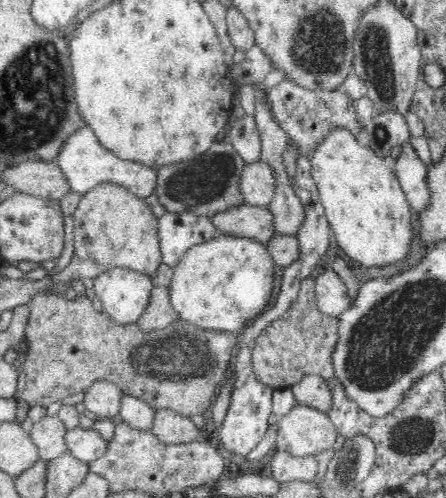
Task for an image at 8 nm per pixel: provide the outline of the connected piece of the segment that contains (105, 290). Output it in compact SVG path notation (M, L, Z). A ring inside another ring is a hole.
M113 268L93 281L95 296L102 302L103 312L115 324L137 323L148 309L153 289L150 275L127 268Z

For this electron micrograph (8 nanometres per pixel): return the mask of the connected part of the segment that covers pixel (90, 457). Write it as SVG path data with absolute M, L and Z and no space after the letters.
M80 425L67 430L65 441L70 453L88 463L98 459L107 444L107 441L94 428L86 429Z

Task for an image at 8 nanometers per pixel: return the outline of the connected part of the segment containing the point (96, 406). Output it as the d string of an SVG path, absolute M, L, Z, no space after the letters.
M105 378L97 380L84 392L85 408L95 414L96 417L109 418L110 420L119 417L124 393L117 384L114 384L114 381Z

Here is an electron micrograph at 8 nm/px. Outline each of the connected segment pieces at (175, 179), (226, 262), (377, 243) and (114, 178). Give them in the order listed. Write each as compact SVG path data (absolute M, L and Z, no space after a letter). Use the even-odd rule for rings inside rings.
M227 139L214 140L206 152L187 160L182 171L172 174L168 188L171 198L176 202L162 202L162 204L170 212L186 212L211 219L220 212L238 207L246 203L240 189L240 180L246 165L247 162Z
M221 233L207 242L189 247L173 266L169 286L171 305L183 322L212 331L230 331L237 334L240 328L250 326L264 313L272 300L276 282L276 263L270 252L271 246L254 237L242 237Z
M332 124L308 157L312 180L340 249L366 266L402 261L414 239L414 212L384 157L378 156L370 145L360 144L357 135L341 124Z
M83 126L73 132L65 145L61 148L57 161L62 171L68 175L68 181L72 185L72 191L84 195L88 190L102 182L121 185L128 188L140 199L146 199L156 192L158 170L154 166L122 158L115 152L108 150L95 135L90 126Z

